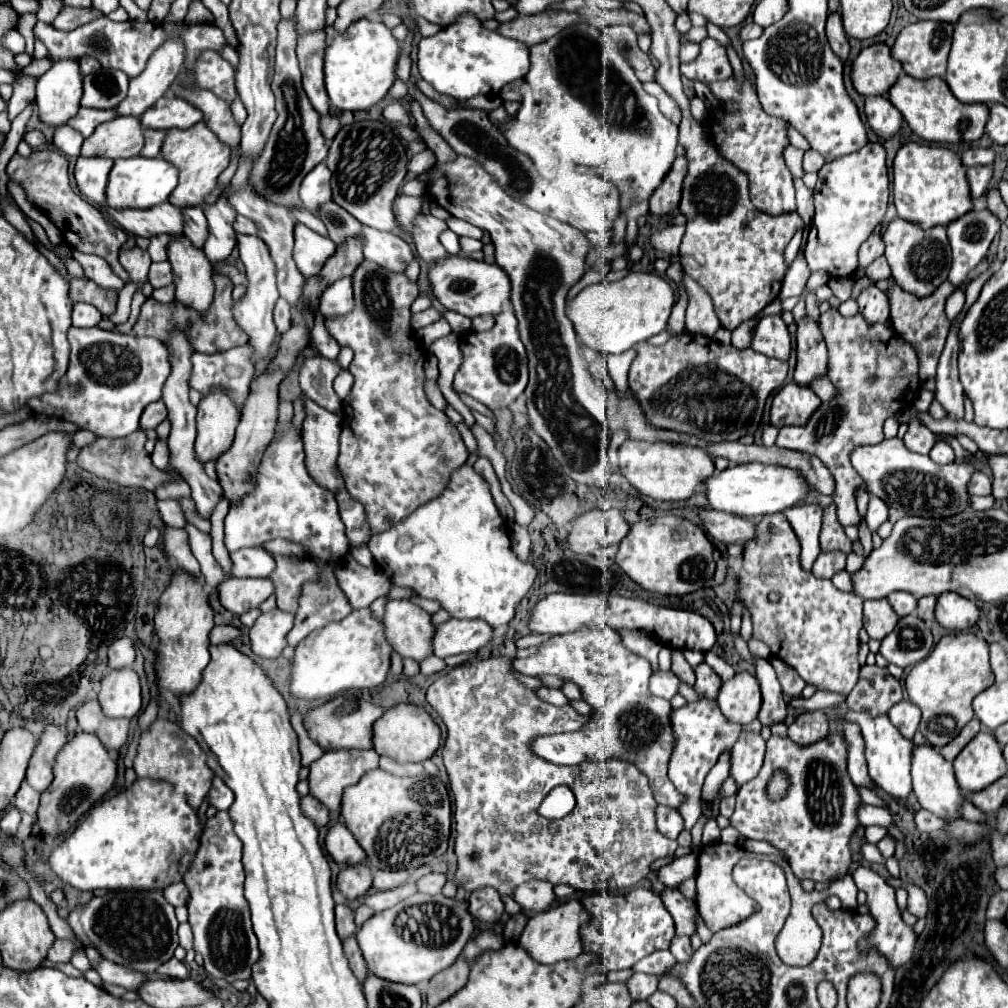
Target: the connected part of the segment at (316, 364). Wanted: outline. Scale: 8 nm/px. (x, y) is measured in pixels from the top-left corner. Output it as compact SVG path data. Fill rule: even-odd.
M323 356L307 358L300 367L302 391L332 413L340 413L342 407L342 401L332 391L332 381L338 375L338 371L338 363Z

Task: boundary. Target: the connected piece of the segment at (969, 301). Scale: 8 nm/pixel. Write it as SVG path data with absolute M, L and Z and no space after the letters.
M988 269L986 273L982 273L980 277L976 277L976 279L972 279L970 283L968 283L968 289L966 289L966 303L964 303L964 307L962 307L962 311L960 313L966 313L972 305L974 305L974 301L978 299L978 295L980 295L980 289L982 289L982 285L986 283L986 279L992 275L992 269Z

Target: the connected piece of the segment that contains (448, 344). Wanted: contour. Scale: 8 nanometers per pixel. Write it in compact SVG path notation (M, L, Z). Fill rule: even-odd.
M448 335L448 337L440 337L436 339L430 347L428 347L430 353L434 353L440 361L440 379L438 379L438 385L440 385L440 391L442 395L446 397L446 401L464 417L464 423L468 429L474 427L474 417L470 413L470 409L460 401L458 393L452 391L452 381L454 381L454 375L462 363L462 355L460 355L460 341L458 337L454 335Z

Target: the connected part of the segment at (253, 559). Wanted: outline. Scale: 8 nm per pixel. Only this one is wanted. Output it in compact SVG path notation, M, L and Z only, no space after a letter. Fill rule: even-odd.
M262 547L238 549L236 553L230 553L230 557L234 561L234 577L270 577L270 573L276 569L274 557Z

